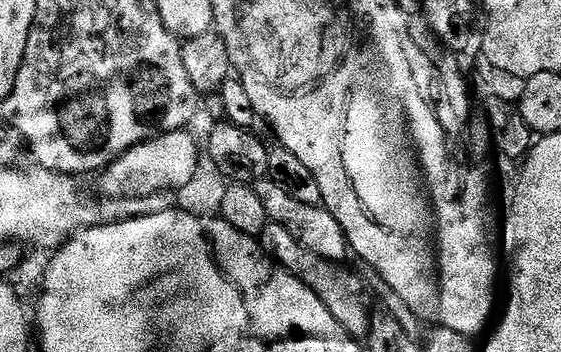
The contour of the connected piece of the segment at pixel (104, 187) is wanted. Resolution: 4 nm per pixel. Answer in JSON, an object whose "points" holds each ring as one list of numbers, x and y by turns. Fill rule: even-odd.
{"points":[[185,130,156,134,137,146,132,146,123,156,100,171,101,190,109,198,149,198,164,190,176,192,193,180,197,172,197,146]]}

